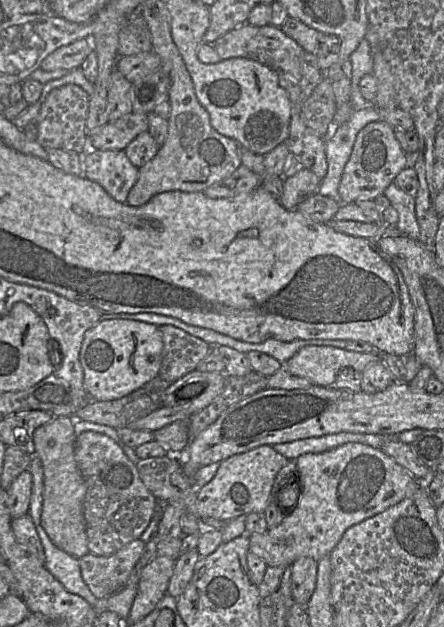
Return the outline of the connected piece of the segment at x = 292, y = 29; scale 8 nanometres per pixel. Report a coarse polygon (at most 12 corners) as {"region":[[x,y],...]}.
{"region":[[288,16],[280,28],[306,52],[324,57],[339,50],[337,36]]}

